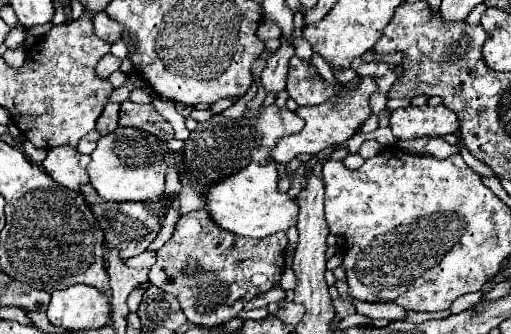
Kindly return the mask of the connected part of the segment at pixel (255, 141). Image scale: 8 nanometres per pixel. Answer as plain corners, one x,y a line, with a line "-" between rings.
269,106
263,110
259,118
225,118
225,116
213,116
207,122
201,122
191,136
187,138
187,144
183,148
183,160
185,160
185,174
181,178
181,214
187,214
191,210
205,208
205,202
201,198
201,192
205,186
209,186
215,180
221,180
243,166
249,164
249,160
259,162
265,166
269,162
269,150
277,144
277,140
297,134
303,128
303,120
297,118
295,112
287,108

